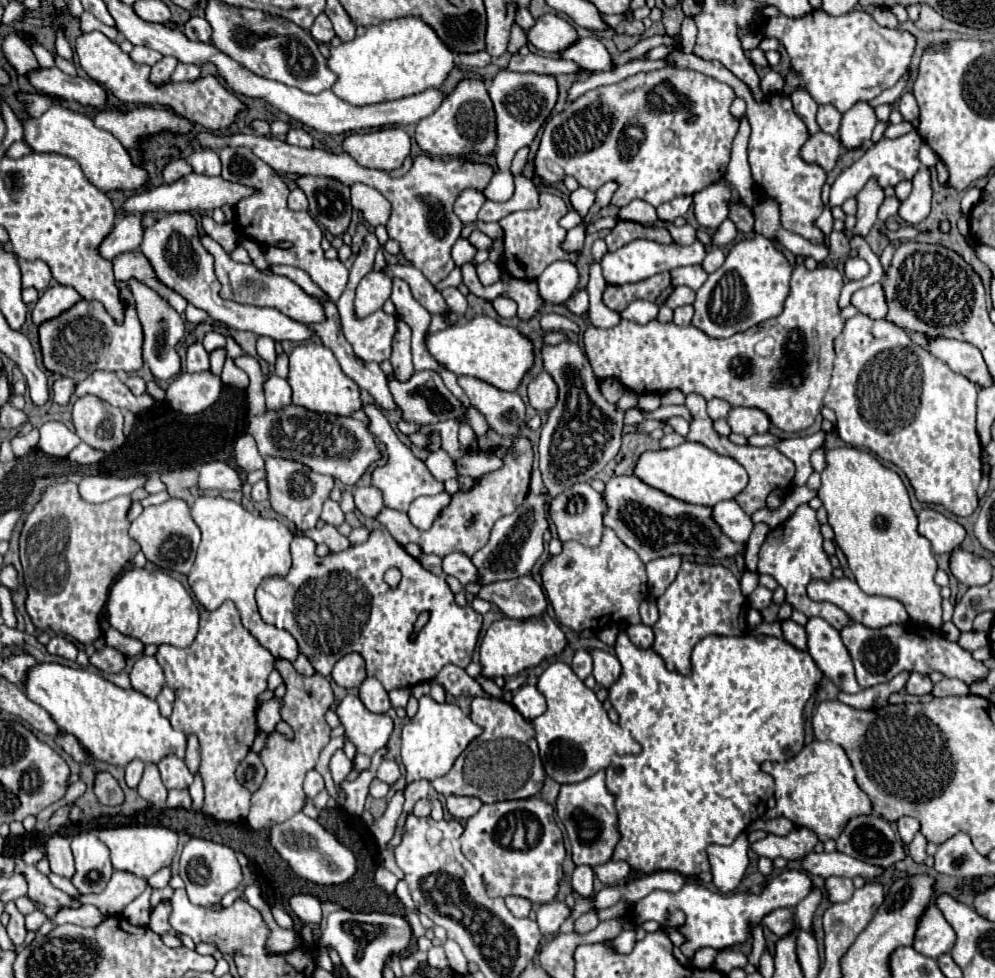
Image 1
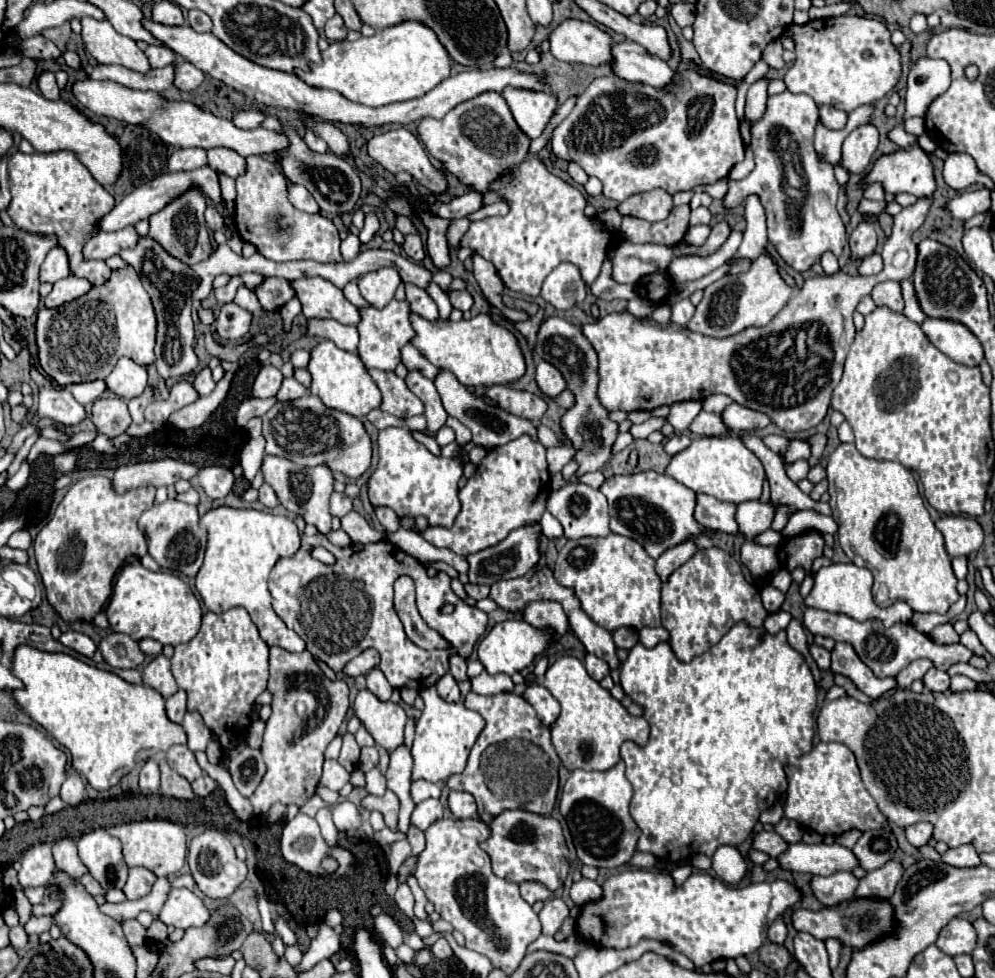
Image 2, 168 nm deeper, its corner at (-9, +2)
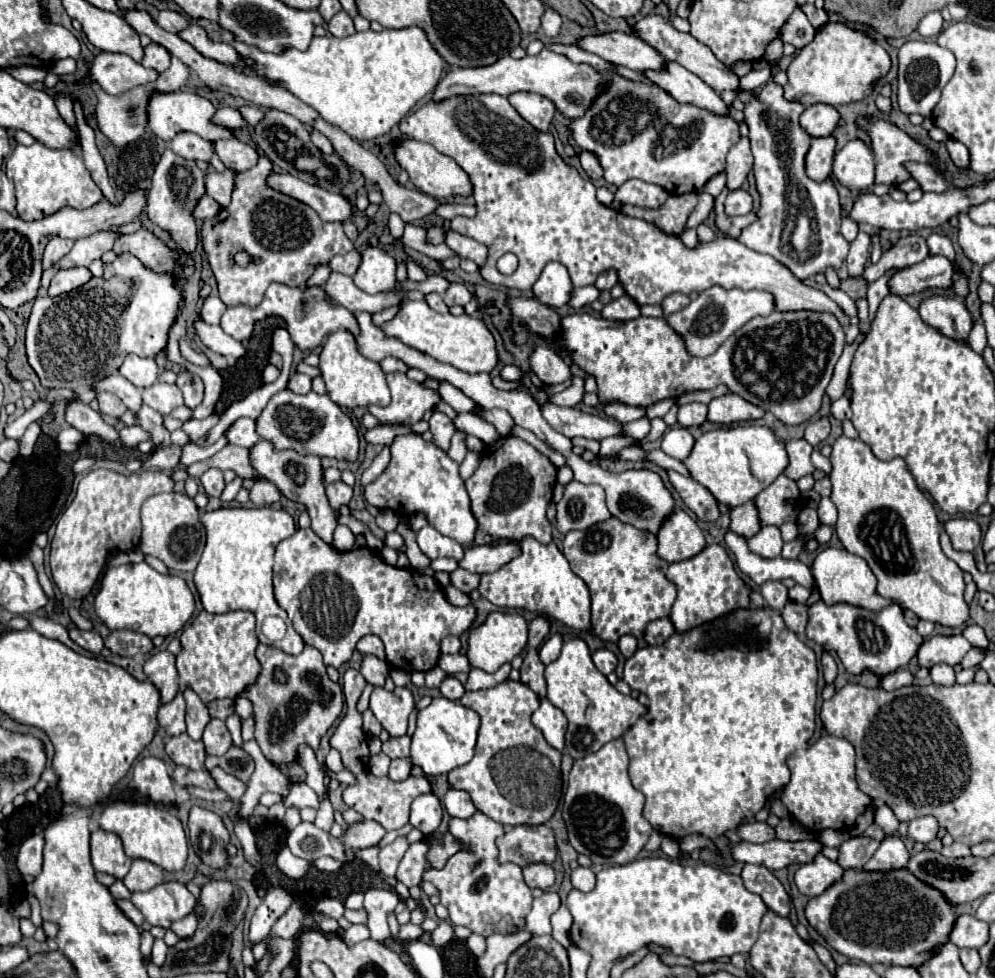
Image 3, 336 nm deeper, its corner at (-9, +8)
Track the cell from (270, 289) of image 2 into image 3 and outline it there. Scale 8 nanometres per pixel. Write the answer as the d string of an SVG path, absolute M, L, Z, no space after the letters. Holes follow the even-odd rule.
M261 156L255 168L239 174L231 204L217 216L203 220L201 246L217 278L219 298L227 306L259 304L271 282L303 288L319 266L327 266L333 256L353 250L353 242L345 236L341 224L323 222L313 208L267 188L265 178L271 174L271 168L273 164ZM239 250L249 254L245 268L235 262ZM253 258L259 258L259 262L253 262Z

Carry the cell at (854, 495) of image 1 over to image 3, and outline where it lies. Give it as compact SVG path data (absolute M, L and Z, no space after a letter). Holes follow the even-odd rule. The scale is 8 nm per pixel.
M839 436L833 444L831 466L833 466L829 472L829 480L833 484L831 500L839 510L835 532L841 544L851 554L861 556L867 562L867 566L871 568L871 572L879 582L877 592L883 598L895 600L903 608L915 612L921 620L929 620L933 624L941 624L947 628L963 626L969 618L969 606L963 600L965 592L963 570L943 554L939 546L941 524L937 520L935 508L917 488L913 476L905 468L905 460L895 458L891 462L883 462L871 452L871 446L865 444L863 440L851 440L847 436Z

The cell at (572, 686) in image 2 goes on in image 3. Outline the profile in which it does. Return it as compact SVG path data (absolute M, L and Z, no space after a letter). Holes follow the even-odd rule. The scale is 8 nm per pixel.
M581 638L565 642L559 658L545 668L545 680L549 702L557 706L569 720L565 750L575 760L593 754L603 744L623 736L623 732L647 712L647 708L639 700L617 692L615 686L609 684L609 680L595 668L589 646Z

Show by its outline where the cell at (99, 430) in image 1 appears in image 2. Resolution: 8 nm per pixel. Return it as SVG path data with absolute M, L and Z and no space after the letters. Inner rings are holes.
M101 396L91 406L91 420L95 428L107 438L115 438L123 434L131 424L131 414L127 410L127 402L117 396Z

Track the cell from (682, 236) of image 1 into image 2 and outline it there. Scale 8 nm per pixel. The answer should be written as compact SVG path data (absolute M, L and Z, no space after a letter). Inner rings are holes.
M657 188L657 190L631 196L629 200L621 202L617 210L623 216L635 216L635 218L643 218L649 222L657 222L669 216L669 212L673 210L673 200L665 190Z

